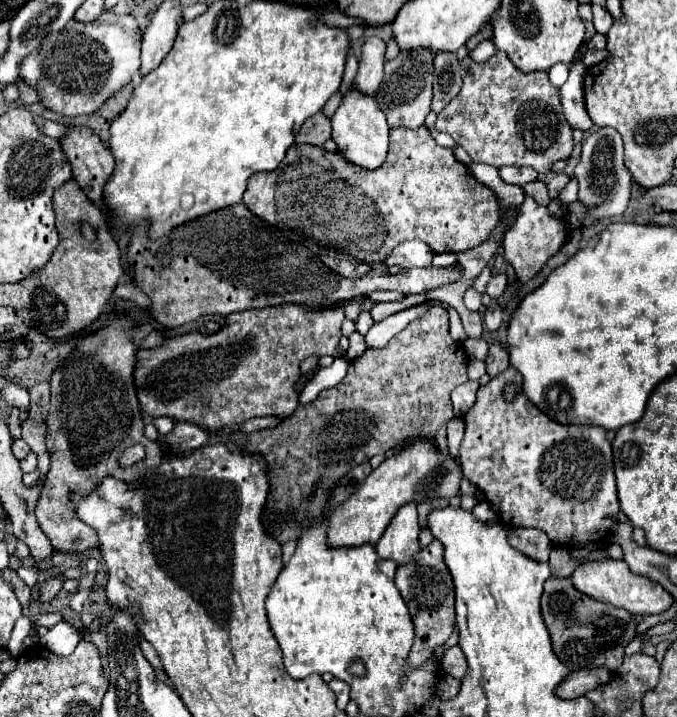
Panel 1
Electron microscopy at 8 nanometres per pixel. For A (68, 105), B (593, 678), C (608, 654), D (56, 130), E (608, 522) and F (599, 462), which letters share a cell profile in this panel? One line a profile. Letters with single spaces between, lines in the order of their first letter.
A
B
C
D
E F

